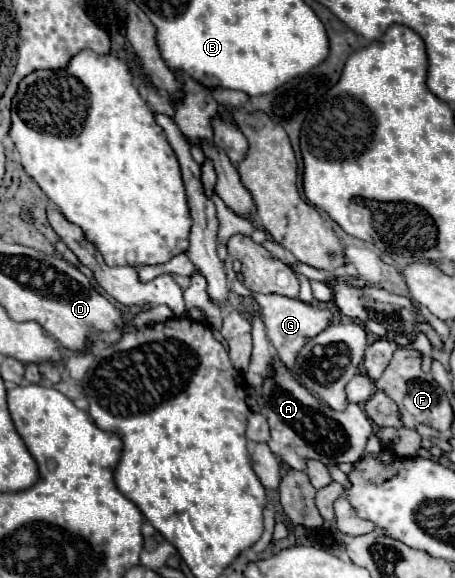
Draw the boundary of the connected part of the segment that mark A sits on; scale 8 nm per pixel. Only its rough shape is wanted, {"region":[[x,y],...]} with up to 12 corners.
{"region":[[274,360],[260,388],[270,448],[290,468],[358,462],[362,406],[322,406]]}

